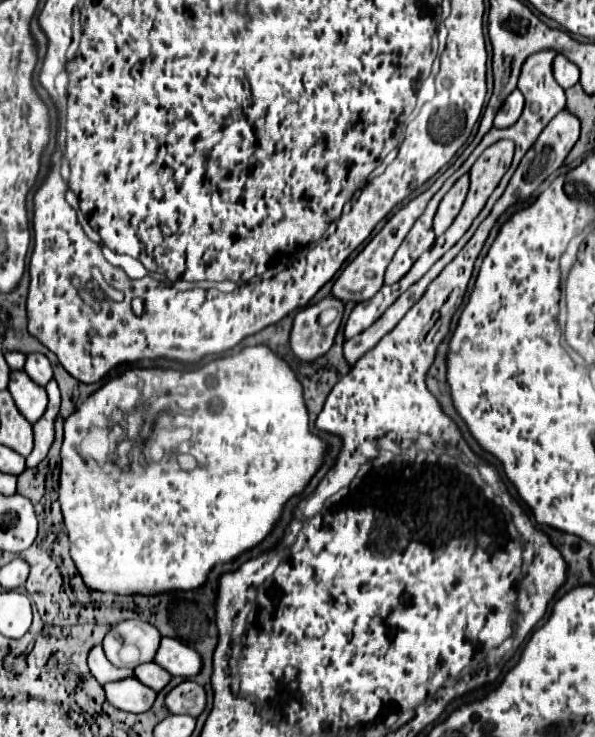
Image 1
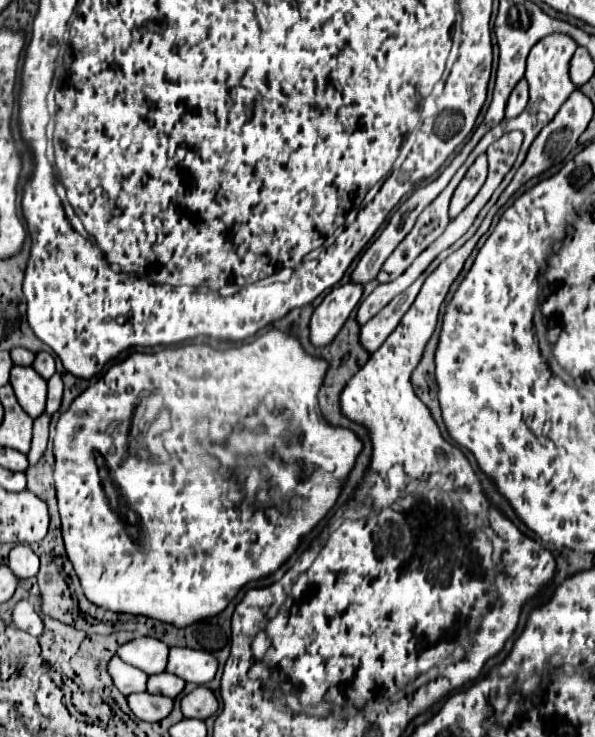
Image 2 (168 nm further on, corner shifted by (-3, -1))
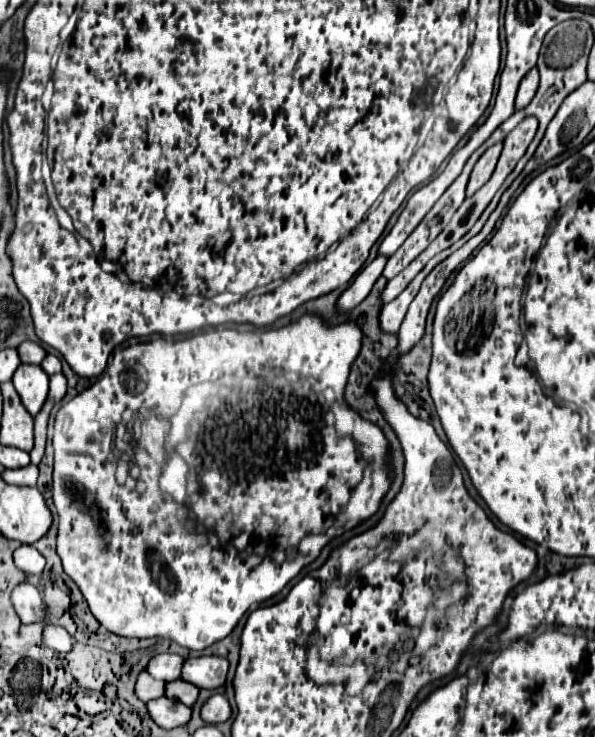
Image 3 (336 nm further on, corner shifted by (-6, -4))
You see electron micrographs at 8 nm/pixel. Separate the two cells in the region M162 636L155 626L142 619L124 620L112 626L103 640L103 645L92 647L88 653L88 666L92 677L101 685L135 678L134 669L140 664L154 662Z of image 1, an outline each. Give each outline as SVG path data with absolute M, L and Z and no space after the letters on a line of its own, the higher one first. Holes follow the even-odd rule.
M124 620L107 632L103 649L113 666L135 669L140 664L154 662L161 639L160 632L149 622Z
M103 645L92 647L88 653L88 666L92 677L101 685L106 685L109 682L118 682L121 679L135 678L134 669L117 668L106 658Z

